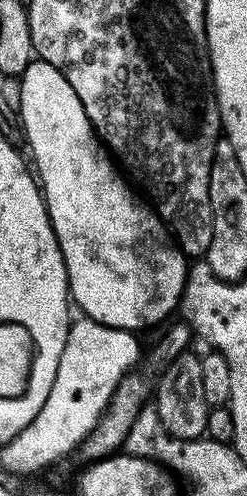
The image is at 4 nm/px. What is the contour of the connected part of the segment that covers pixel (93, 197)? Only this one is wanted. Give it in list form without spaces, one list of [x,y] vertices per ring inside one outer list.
[[[34,59],[21,73],[20,84],[21,128],[26,131],[26,139],[30,143],[29,156],[40,182],[42,196],[46,198],[46,210],[58,246],[64,255],[73,304],[77,308],[79,305],[85,316],[113,329],[139,331],[144,325],[154,325],[164,320],[173,309],[179,308],[188,272],[186,254],[178,248],[166,222],[145,200],[138,201],[139,194],[134,194],[126,186],[127,178],[94,132],[65,73],[50,61]]]

